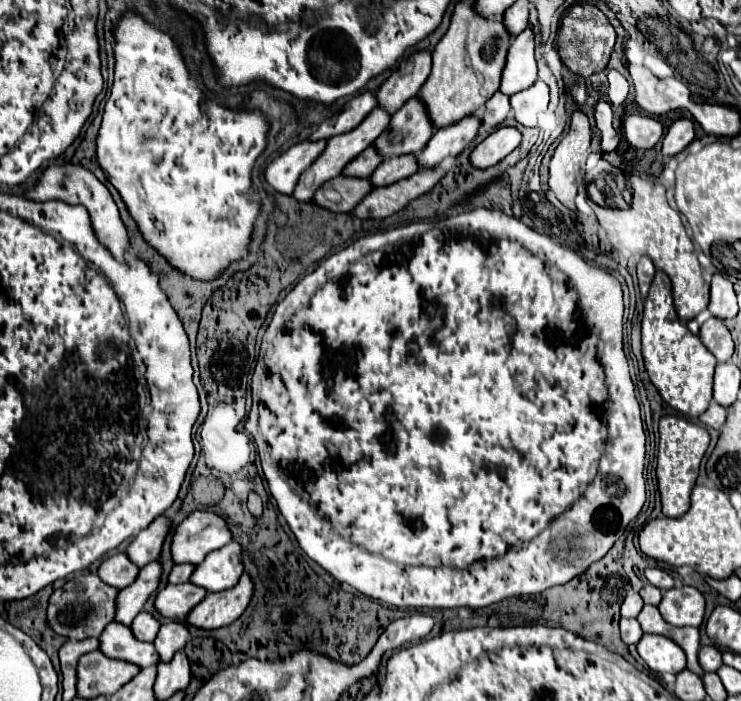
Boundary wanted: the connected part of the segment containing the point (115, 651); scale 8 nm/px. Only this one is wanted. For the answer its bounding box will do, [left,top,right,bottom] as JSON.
[99,622,159,668]

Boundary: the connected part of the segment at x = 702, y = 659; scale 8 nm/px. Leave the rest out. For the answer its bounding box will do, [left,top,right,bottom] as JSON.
[699,646,721,672]

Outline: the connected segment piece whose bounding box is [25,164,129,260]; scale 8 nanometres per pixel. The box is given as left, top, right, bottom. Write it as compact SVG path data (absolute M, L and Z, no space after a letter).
M63 164L63 166L49 166L39 182L35 184L33 190L29 190L25 194L27 198L33 200L65 200L67 204L83 204L89 210L91 216L91 224L93 230L97 234L97 238L111 250L111 254L121 260L125 250L129 250L129 240L127 240L127 232L125 226L119 218L119 210L117 204L113 200L113 196L109 194L109 190L105 188L105 184L101 184L89 170L85 170L83 166L75 166L75 164Z

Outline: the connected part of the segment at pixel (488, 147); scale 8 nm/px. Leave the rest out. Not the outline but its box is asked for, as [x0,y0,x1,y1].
[469,128,521,170]

